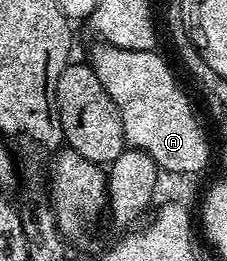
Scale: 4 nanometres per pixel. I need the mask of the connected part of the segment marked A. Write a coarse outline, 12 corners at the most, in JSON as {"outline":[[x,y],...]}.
{"outline":[[97,44],[90,64],[125,142],[190,175],[210,143],[154,49]]}

